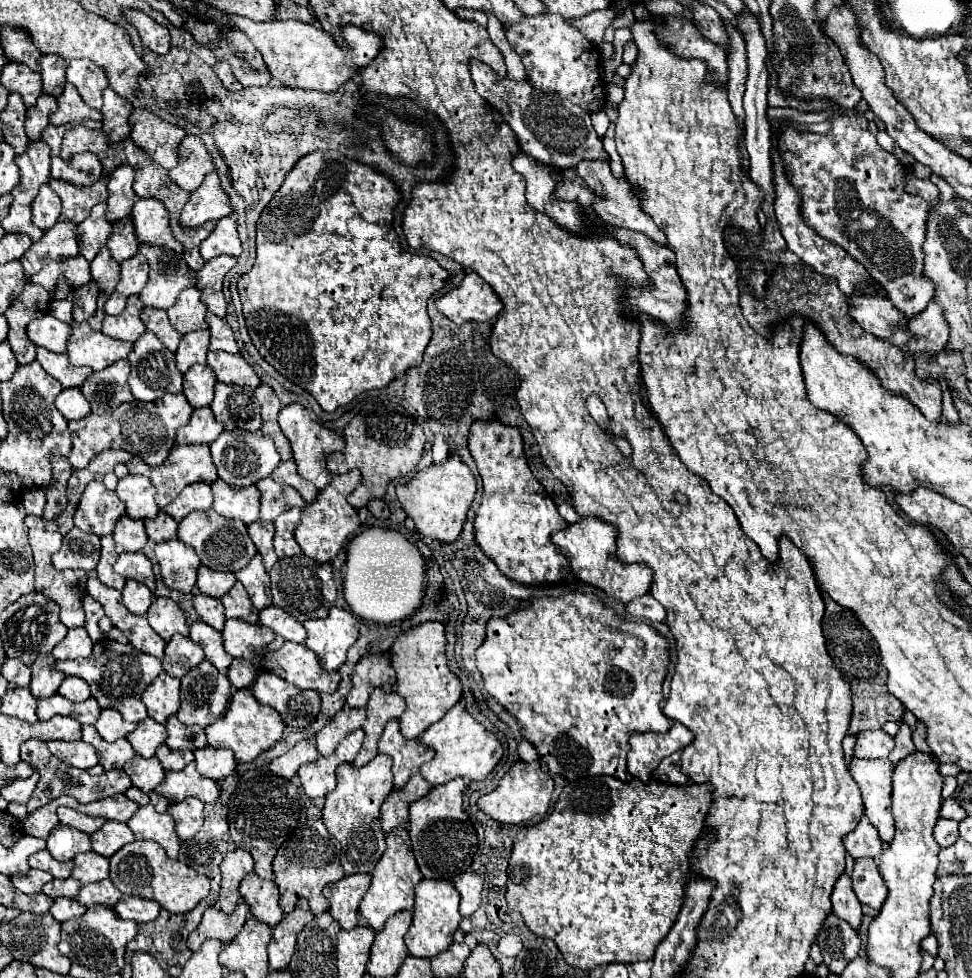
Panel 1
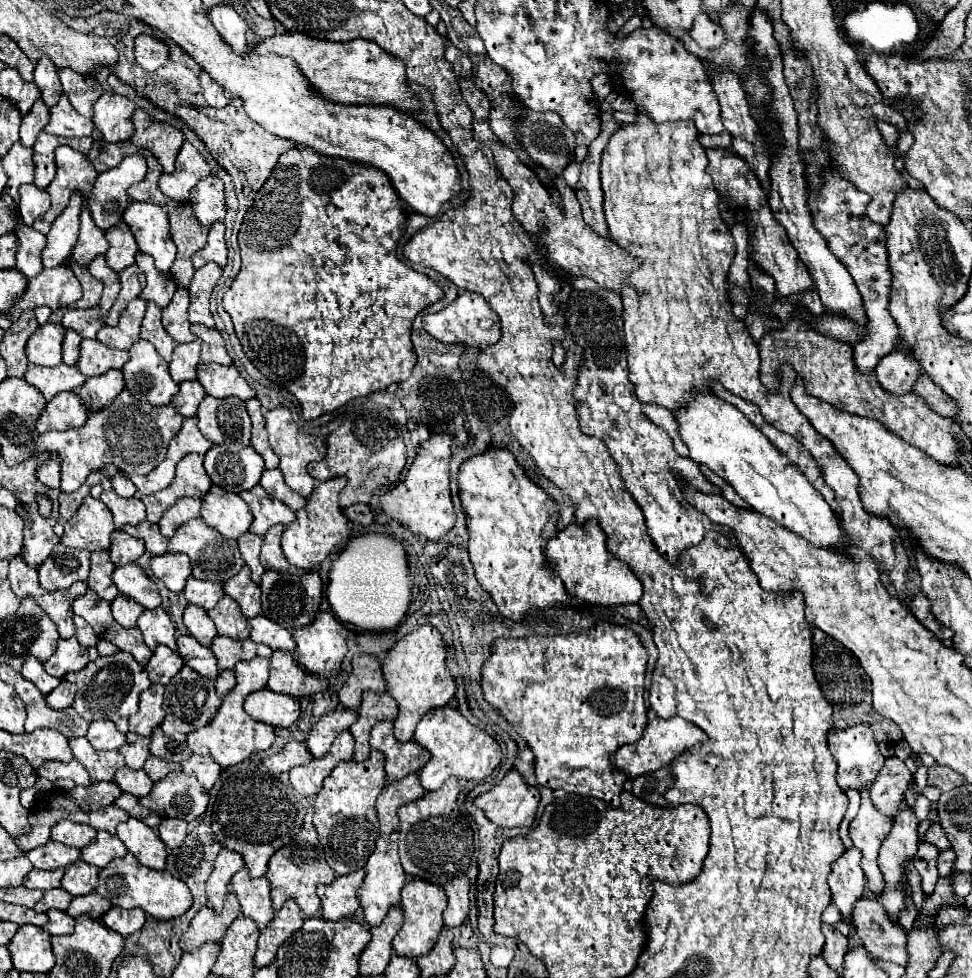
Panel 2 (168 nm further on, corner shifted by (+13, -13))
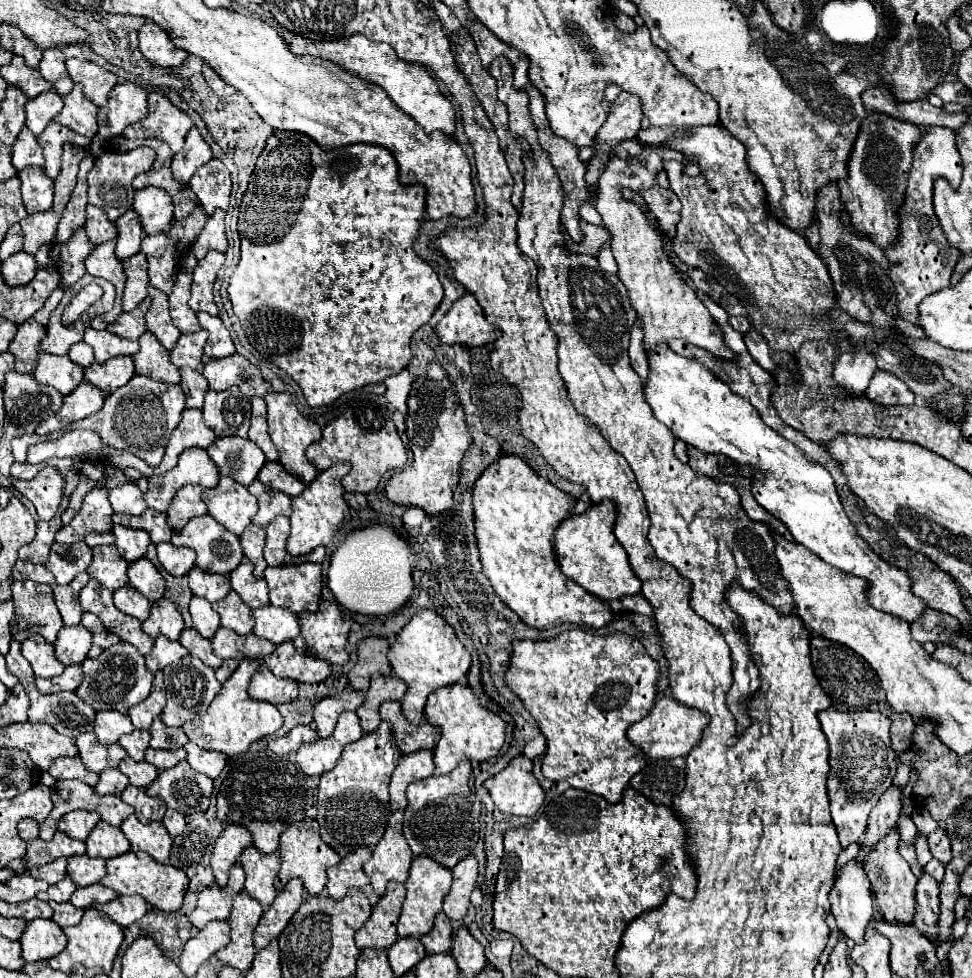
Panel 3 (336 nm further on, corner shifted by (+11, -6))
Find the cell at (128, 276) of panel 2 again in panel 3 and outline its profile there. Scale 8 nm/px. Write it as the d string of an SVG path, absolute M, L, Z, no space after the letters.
M137 252L131 258L123 260L123 268L127 274L125 294L123 294L123 312L137 308L137 304L147 296L149 276L147 276L147 258L143 252Z

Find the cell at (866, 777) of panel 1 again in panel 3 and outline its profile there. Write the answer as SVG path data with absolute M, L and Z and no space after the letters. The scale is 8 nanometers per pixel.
M891 830L877 846L869 852L865 872L873 884L873 892L877 896L877 904L883 912L883 918L887 918L893 924L911 924L915 916L915 886L917 876L913 876L909 864L899 856L897 852L899 834L897 830Z

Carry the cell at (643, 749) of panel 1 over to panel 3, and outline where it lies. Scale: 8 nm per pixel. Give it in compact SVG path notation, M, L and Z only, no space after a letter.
M665 696L659 698L643 720L635 722L627 736L635 746L639 746L649 758L677 758L677 756L687 756L691 748L701 740L701 734L709 722L709 716L697 708L687 708L685 704L679 704L675 698Z

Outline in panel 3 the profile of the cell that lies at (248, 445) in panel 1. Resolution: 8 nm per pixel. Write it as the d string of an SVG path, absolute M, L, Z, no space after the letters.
M217 438L207 452L223 476L237 480L243 486L249 486L265 464L263 450L249 438Z

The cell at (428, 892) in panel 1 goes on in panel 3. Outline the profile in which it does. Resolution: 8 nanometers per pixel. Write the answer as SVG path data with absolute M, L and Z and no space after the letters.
M417 856L411 864L405 888L407 888L407 898L401 906L397 932L399 932L399 936L421 938L423 934L427 934L433 928L435 914L441 912L443 898L447 896L447 892L451 888L451 870L443 868L441 864L435 864L435 860L431 860L429 856Z

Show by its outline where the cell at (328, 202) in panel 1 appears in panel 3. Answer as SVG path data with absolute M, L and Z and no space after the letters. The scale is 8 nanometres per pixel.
M275 132L271 138L267 138L267 144L265 144L265 148L263 148L263 152L261 152L261 156L259 156L259 160L255 164L255 172L249 178L249 188L247 188L247 192L243 196L241 206L239 206L239 228L237 230L239 230L239 238L241 238L241 260L239 260L239 266L235 268L235 272L231 276L231 282L229 282L229 288L227 290L229 290L229 300L233 302L233 312L241 320L241 326L243 326L243 330L245 330L251 346L255 346L267 360L271 360L273 364L277 364L283 372L287 372L301 386L303 396L305 396L305 400L307 400L309 406L331 404L341 394L351 392L351 390L361 388L361 386L371 384L371 382L383 382L387 376L399 374L409 364L409 360L413 356L411 354L411 348L409 348L411 336L433 316L433 312L437 310L437 306L439 306L439 302L443 298L443 286L441 286L441 282L437 278L437 272L425 260L421 260L415 254L415 250L413 250L413 236L419 234L419 228L423 224L423 214L425 214L425 186L421 186L421 184L409 184L409 186L401 184L399 182L399 166L397 166L397 160L393 158L393 154L387 148L383 148L379 144L349 144L349 146L337 148L337 152L325 152L323 148L319 148L319 144L315 144L315 140L311 140L309 136L299 134L299 132Z

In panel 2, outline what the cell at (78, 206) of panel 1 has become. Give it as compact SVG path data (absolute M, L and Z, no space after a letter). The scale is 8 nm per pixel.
M63 145L55 151L55 159L57 159L57 175L53 179L53 183L45 189L51 195L51 207L49 211L37 219L33 223L33 227L37 231L41 231L43 235L49 233L51 223L63 213L63 209L67 207L71 195L81 193L83 201L89 201L87 197L93 191L93 183L97 179L97 171L93 169L93 165L85 159L83 153Z

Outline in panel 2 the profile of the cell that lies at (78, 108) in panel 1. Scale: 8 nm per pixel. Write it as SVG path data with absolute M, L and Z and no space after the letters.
M61 95L59 103L53 105L51 109L51 119L45 125L45 131L57 137L83 137L91 135L93 123L87 117L81 117L69 103L65 95Z

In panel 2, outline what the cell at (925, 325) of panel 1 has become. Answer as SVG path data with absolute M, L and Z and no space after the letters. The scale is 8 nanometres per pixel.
M899 347L893 349L889 355L877 363L875 373L881 383L889 393L903 395L913 389L913 383L921 377L921 367L917 359L911 355L911 351L901 351Z

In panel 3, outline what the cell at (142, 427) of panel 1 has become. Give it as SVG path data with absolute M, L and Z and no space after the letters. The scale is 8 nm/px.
M135 374L123 388L117 388L115 394L107 396L103 410L87 416L85 420L79 420L75 426L95 430L107 446L127 450L143 458L147 464L157 466L165 454L165 446L171 438L171 432L175 430L175 424L181 420L183 410L185 396L179 384L163 384Z

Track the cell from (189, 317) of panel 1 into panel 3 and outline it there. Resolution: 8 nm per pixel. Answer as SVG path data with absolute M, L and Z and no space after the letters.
M181 268L173 286L173 292L169 294L169 310L173 324L181 332L199 332L201 326L197 322L195 312L189 308L189 288L191 288L193 272L187 272L187 268Z

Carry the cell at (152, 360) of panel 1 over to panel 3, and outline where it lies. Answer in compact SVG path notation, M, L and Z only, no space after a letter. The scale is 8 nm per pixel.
M145 332L139 338L141 350L133 356L135 372L141 376L149 376L151 380L161 380L167 384L179 384L179 370L169 362L169 352L155 338L153 332Z

